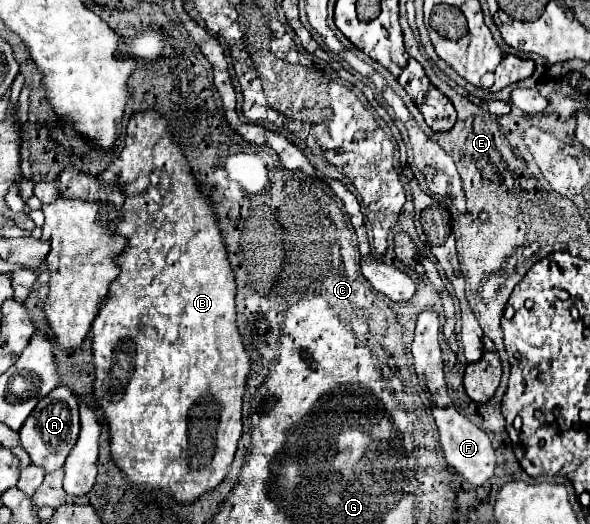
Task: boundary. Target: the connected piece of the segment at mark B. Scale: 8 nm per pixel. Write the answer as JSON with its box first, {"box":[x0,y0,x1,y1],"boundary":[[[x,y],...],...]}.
{"box":[92,110,250,502],"boundary":[[[156,110],[148,112],[136,112],[126,128],[126,144],[116,160],[108,164],[108,168],[98,176],[102,182],[110,184],[116,182],[124,188],[126,200],[122,206],[122,220],[116,228],[116,234],[128,238],[128,246],[118,256],[120,274],[108,288],[108,296],[104,298],[104,304],[100,304],[100,312],[96,320],[92,322],[92,352],[94,352],[94,368],[96,368],[96,380],[94,380],[94,394],[96,394],[96,406],[104,410],[104,418],[110,426],[112,436],[112,460],[118,468],[122,468],[128,476],[128,480],[138,488],[158,488],[166,490],[174,496],[178,502],[194,502],[200,494],[216,488],[224,476],[228,474],[228,468],[232,464],[238,438],[242,436],[242,398],[246,392],[246,382],[250,376],[250,354],[242,344],[242,336],[236,328],[236,280],[232,266],[228,262],[228,252],[218,228],[216,212],[212,210],[208,194],[198,184],[196,176],[192,174],[192,168],[188,164],[188,158],[184,156],[184,150],[178,146],[174,132],[170,130],[170,120],[162,116]]]}

